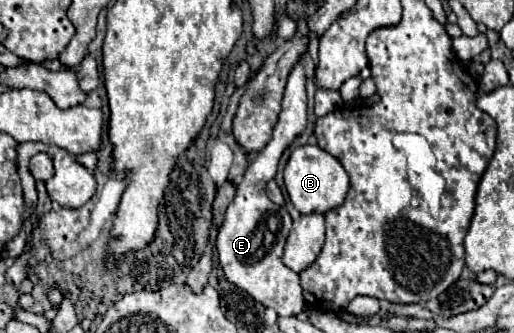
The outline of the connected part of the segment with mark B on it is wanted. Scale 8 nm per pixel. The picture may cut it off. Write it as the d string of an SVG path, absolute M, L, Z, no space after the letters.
M307 144L295 148L289 156L285 164L285 188L291 204L295 206L295 210L299 210L299 214L325 214L341 206L341 202L345 200L349 192L349 176L331 154L327 154L319 146Z

